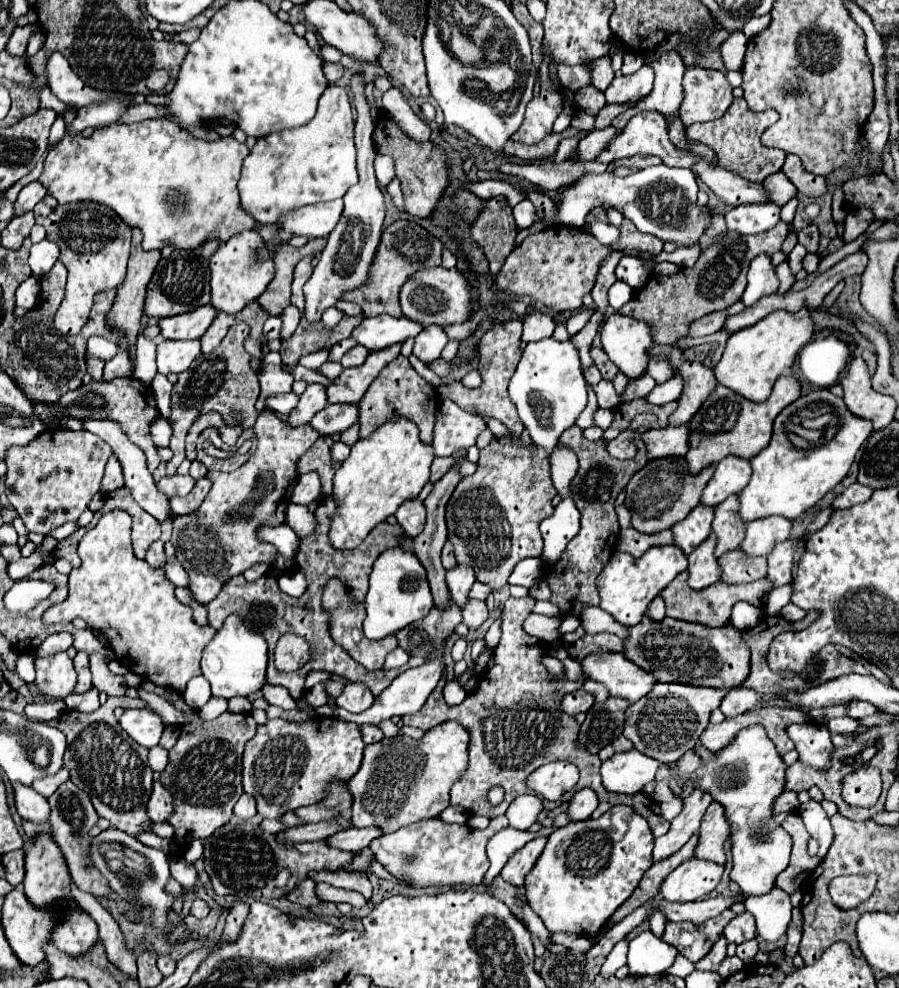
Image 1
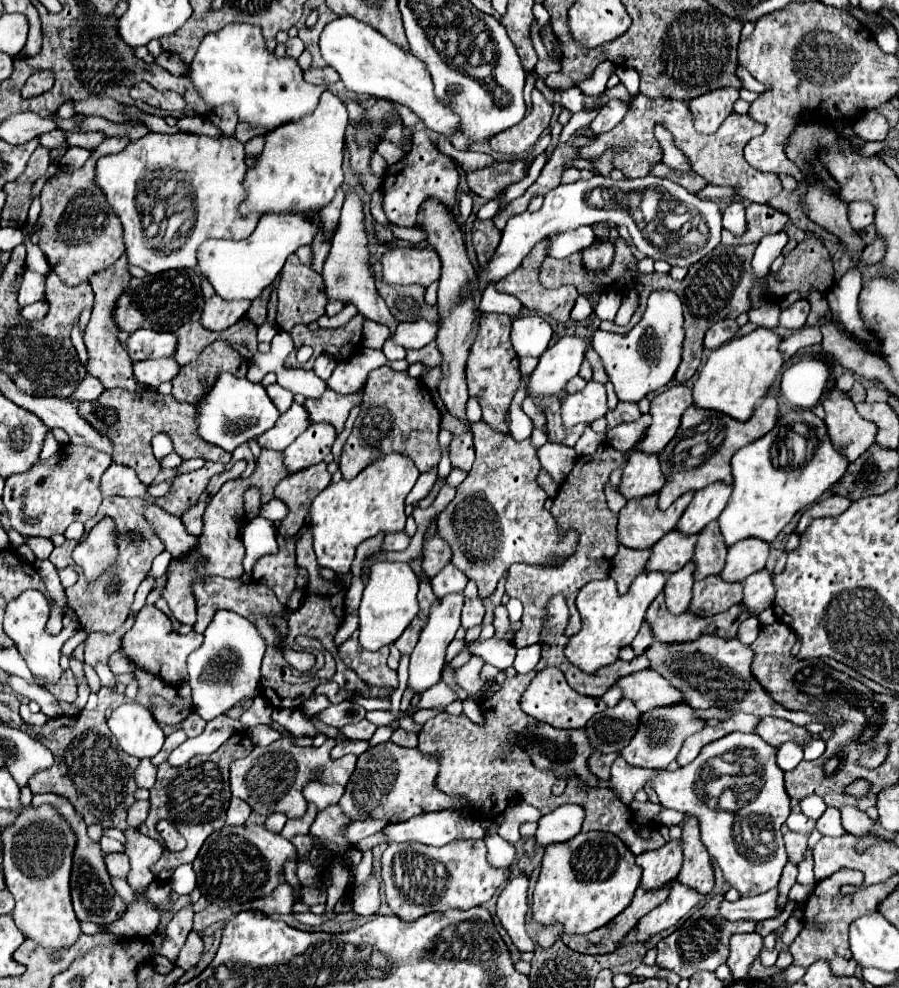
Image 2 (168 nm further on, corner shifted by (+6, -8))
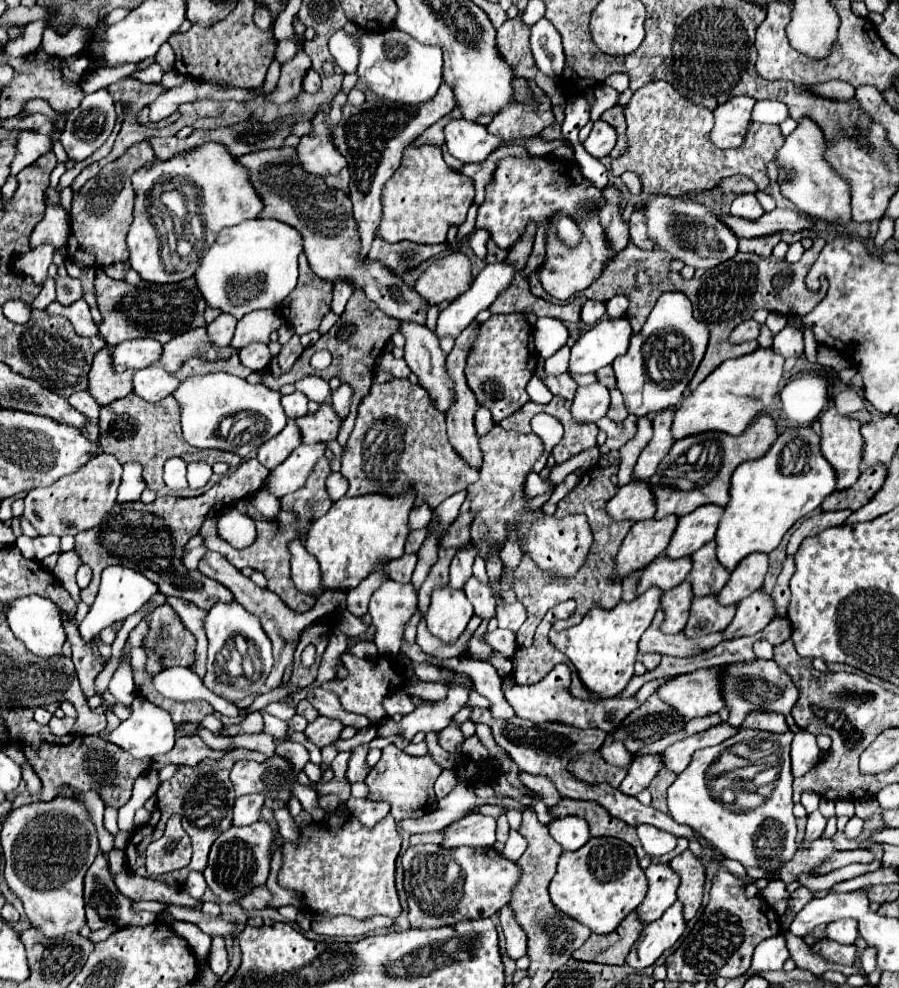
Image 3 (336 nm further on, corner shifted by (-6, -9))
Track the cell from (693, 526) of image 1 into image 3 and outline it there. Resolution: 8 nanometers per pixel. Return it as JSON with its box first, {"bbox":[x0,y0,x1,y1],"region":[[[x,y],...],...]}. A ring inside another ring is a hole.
{"bbox":[637,555,691,595],"region":[[[661,555],[645,567],[645,571],[639,579],[637,595],[647,591],[651,585],[657,585],[661,591],[667,591],[667,589],[675,587],[677,583],[685,581],[689,571],[691,571],[691,557],[667,559],[667,555]]]}

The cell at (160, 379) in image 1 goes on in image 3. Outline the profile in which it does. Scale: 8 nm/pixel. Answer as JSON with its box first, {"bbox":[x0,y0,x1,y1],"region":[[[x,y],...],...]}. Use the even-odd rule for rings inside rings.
{"bbox":[165,459,187,491],"region":[[[169,459],[165,463],[165,485],[171,491],[179,491],[183,487],[187,487],[187,479],[185,479],[185,463],[183,459]]]}

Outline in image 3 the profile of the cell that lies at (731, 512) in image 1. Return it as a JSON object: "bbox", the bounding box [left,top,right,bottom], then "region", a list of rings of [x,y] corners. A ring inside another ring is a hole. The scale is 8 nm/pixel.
{"bbox":[689,541,729,597],"region":[[[709,541],[699,551],[691,555],[693,569],[689,573],[689,583],[693,585],[695,597],[719,593],[729,581],[729,571],[715,559],[715,541]]]}

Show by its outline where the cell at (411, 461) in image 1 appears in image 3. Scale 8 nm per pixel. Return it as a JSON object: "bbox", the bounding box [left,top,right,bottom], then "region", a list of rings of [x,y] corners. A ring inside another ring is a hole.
{"bbox":[305,491,415,589],"region":[[[407,491],[407,495],[399,495],[399,499],[391,499],[391,495],[361,495],[361,497],[341,497],[331,505],[331,509],[313,521],[309,533],[307,533],[307,543],[305,549],[317,557],[321,565],[321,577],[323,577],[323,587],[329,589],[351,589],[361,583],[371,571],[371,565],[377,559],[395,559],[405,553],[405,541],[409,537],[409,513],[415,505],[415,495]]]}

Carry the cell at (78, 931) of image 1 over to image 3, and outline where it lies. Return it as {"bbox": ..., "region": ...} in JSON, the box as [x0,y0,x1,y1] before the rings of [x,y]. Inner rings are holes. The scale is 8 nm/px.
{"bbox":[1,797,99,939],"region":[[[67,797],[23,805],[7,815],[1,845],[5,855],[5,879],[23,901],[31,927],[43,931],[49,939],[65,933],[79,933],[87,923],[83,877],[99,851],[97,831],[85,809]]]}

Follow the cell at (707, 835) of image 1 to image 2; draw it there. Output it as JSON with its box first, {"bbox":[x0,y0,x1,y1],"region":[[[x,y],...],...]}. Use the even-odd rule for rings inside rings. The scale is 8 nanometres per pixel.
{"bbox":[677,818,715,894],"region":[[[687,818],[683,822],[681,848],[683,848],[683,866],[677,880],[697,890],[699,894],[709,894],[715,884],[711,856],[707,854],[707,850],[703,850],[703,844],[699,842],[699,828],[695,818]]]}

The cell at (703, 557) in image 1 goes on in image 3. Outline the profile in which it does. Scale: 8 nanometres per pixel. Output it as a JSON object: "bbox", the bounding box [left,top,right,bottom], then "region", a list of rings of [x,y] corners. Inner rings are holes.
{"bbox":[661,581,691,633],"region":[[[687,581],[663,593],[661,607],[665,609],[665,621],[661,625],[663,633],[681,633],[683,625],[687,625],[687,615],[691,613],[691,585]]]}

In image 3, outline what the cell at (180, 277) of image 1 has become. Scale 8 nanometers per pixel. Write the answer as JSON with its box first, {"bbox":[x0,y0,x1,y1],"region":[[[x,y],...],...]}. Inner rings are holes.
{"bbox":[95,269,207,347],"region":[[[99,269],[95,277],[95,287],[97,287],[99,311],[103,315],[99,333],[111,347],[115,347],[125,339],[139,339],[139,337],[151,337],[161,343],[167,343],[169,339],[181,335],[183,331],[205,327],[207,303],[203,303],[203,295],[199,295],[199,287],[195,287],[195,277],[167,285],[147,281],[139,285],[129,285],[125,281],[115,281],[107,277]]]}

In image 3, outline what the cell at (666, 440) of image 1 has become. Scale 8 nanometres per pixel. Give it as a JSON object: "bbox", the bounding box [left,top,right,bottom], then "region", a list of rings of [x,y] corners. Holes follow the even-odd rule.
{"bbox":[607,479,655,519],"region":[[[633,479],[607,503],[607,513],[615,519],[651,519],[655,515],[655,501],[651,499],[651,485],[643,479]]]}

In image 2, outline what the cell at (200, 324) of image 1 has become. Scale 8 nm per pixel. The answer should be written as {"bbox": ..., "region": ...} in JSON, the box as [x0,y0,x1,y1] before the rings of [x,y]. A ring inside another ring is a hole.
{"bbox":[125,330,175,362],"region":[[[137,330],[127,338],[125,350],[129,352],[133,362],[171,356],[175,352],[175,336],[151,330]]]}

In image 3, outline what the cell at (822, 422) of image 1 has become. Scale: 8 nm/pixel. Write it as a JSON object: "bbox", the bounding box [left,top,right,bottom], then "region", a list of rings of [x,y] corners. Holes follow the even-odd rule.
{"bbox":[715,427,837,571],"region":[[[813,427],[785,429],[767,455],[741,463],[731,477],[731,499],[719,521],[715,535],[717,559],[733,571],[737,563],[749,553],[771,553],[781,543],[781,537],[791,525],[807,513],[821,507],[837,487],[837,475],[831,463],[823,459],[819,447],[819,433]]]}

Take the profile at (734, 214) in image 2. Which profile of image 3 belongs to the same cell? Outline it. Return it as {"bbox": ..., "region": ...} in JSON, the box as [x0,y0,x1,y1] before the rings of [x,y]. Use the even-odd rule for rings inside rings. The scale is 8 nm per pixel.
{"bbox":[731,193,765,219],"region":[[[747,193],[747,195],[739,195],[733,203],[731,203],[731,215],[733,217],[741,217],[741,219],[759,219],[765,211],[761,209],[761,205],[757,203],[755,195]]]}

